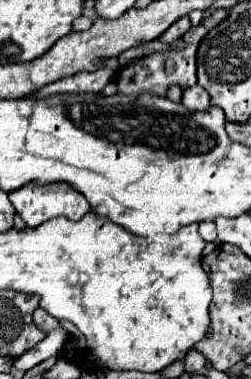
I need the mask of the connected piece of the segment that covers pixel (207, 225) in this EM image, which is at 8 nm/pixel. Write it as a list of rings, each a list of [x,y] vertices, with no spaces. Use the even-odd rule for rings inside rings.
[[[201,222],[201,224],[199,224],[199,234],[201,234],[207,242],[215,242],[215,240],[217,240],[215,222]]]

